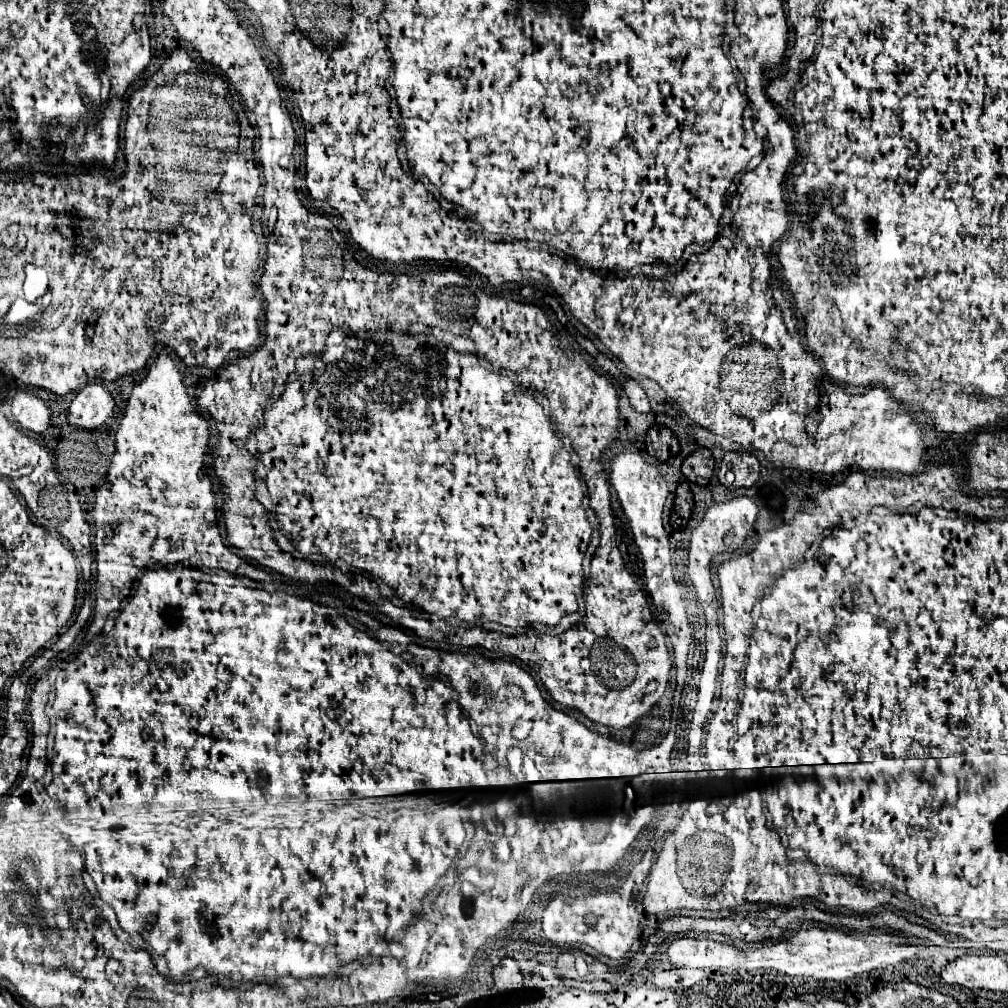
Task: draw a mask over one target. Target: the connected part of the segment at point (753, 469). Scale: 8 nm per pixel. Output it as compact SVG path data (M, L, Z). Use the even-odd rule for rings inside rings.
M728 453L724 459L722 459L722 465L720 465L720 471L718 471L718 479L728 487L728 489L738 489L738 487L750 487L756 483L760 475L760 463L754 455L750 453ZM726 471L732 471L736 475L734 483L726 483L724 481L724 473Z

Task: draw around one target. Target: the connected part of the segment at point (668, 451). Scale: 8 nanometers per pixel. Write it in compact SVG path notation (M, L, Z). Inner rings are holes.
M652 425L646 433L646 451L658 461L668 461L670 457L678 455L680 445L678 445L676 435L668 427Z

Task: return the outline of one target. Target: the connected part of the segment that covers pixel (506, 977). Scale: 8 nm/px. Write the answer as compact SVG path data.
M502 959L494 967L494 985L498 993L508 993L508 991L520 991L524 987L522 983L522 971L514 959Z

